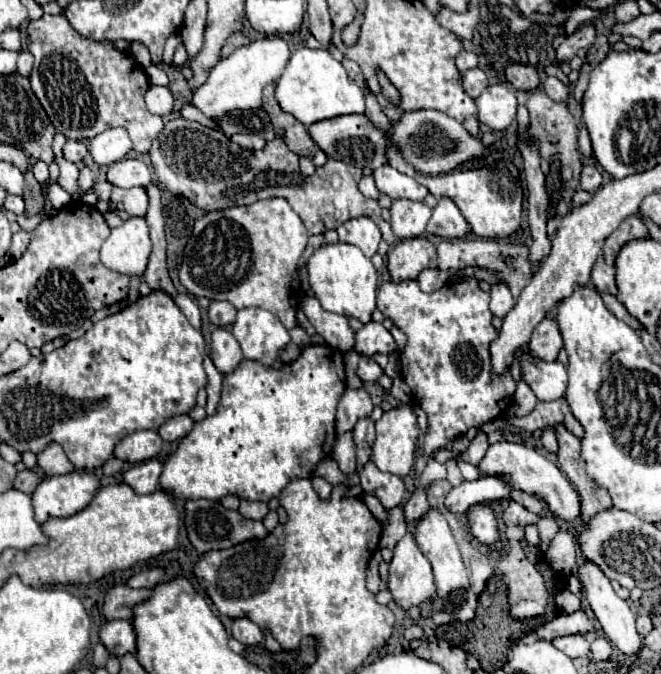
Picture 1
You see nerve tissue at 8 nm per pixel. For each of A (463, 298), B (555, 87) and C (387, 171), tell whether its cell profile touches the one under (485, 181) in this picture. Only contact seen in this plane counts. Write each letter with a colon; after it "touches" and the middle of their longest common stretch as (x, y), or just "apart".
A: apart
B: apart
C: touches (410, 176)

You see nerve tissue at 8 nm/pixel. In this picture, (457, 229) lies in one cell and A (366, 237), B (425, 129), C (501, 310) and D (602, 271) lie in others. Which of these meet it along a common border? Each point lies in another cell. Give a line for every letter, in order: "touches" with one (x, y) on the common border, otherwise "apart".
A: apart
B: apart
C: apart
D: apart

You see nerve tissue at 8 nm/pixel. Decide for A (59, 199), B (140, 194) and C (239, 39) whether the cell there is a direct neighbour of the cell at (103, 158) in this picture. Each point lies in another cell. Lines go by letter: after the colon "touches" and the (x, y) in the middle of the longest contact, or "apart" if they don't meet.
A: apart
B: apart
C: apart

